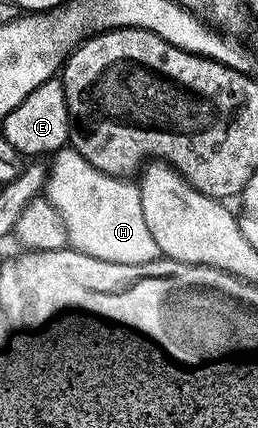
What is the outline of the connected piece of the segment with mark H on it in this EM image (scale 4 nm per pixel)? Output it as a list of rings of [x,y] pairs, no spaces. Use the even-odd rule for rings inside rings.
[[[70,146],[58,151],[52,162],[55,165],[51,165],[44,194],[58,209],[65,227],[68,228],[71,249],[112,264],[148,264],[154,263],[158,257],[161,257],[159,245],[153,239],[152,230],[148,227],[148,220],[144,215],[141,189],[133,181],[102,173],[88,164],[78,150]]]

